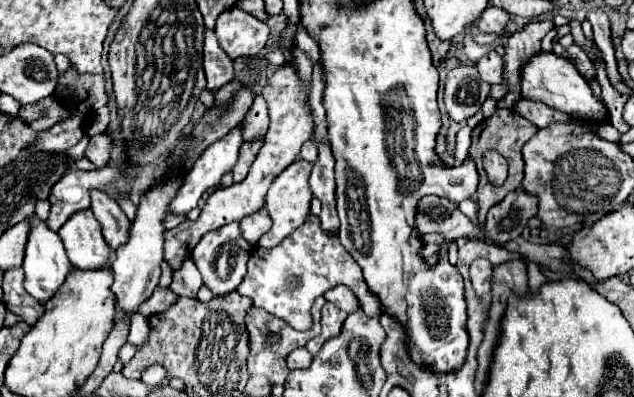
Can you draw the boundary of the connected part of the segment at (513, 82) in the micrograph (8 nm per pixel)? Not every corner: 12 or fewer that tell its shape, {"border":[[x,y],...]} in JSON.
{"border":[[551,20],[533,22],[509,38],[499,102],[513,110],[521,100],[521,66],[541,50]]}

